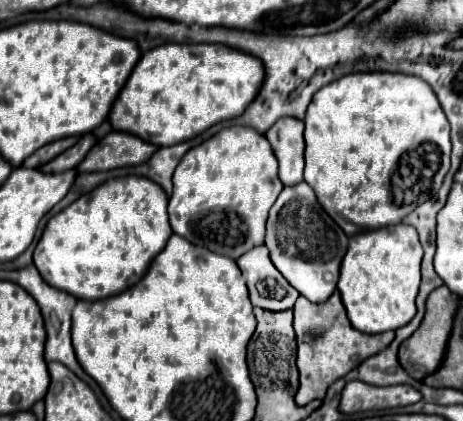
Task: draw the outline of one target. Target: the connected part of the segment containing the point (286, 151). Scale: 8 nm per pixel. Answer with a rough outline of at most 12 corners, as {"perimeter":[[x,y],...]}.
{"perimeter":[[282,117],[266,133],[282,185],[302,181],[304,123]]}

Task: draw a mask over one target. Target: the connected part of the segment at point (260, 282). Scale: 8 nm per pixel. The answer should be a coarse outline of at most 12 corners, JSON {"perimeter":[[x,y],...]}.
{"perimeter":[[266,245],[236,263],[254,307],[284,311],[300,293],[272,265]]}

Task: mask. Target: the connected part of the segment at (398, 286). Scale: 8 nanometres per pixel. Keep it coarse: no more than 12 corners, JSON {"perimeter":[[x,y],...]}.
{"perimeter":[[404,223],[350,237],[338,291],[354,329],[412,321],[424,251]]}

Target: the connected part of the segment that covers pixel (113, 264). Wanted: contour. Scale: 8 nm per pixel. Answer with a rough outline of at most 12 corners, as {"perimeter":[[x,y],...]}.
{"perimeter":[[110,179],[48,221],[34,265],[118,295],[172,235],[162,187]]}

